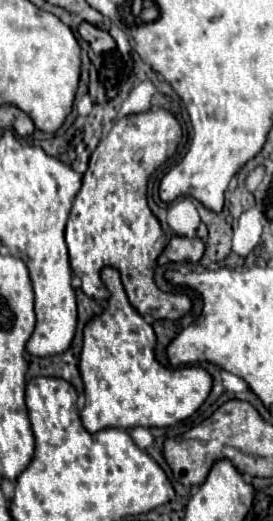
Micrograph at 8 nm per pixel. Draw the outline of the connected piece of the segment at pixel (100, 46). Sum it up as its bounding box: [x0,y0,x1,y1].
[77,22,115,54]

